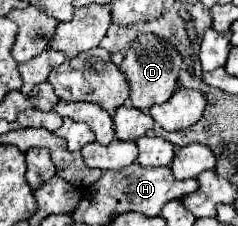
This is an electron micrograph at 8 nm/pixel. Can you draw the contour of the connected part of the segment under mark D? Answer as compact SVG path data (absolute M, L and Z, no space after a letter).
M139 34L131 42L127 56L121 64L121 72L125 74L129 90L131 90L131 94L129 94L131 106L135 106L139 110L147 110L155 104L167 102L177 88L179 68L181 68L181 56L179 56L179 52L173 50L173 46L169 42L165 42L153 34Z

